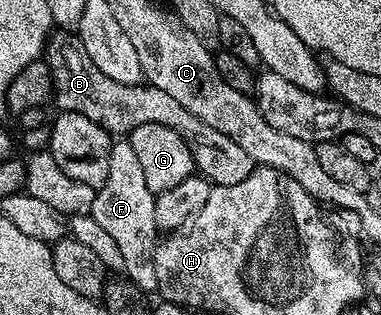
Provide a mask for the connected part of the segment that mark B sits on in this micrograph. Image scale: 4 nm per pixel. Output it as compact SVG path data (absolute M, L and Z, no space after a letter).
M58 28L52 29L51 34L47 37L45 61L53 76L53 88L55 89L53 102L54 105L59 105L60 111L81 112L81 116L89 116L89 120L93 120L93 124L101 124L101 128L105 128L107 133L112 136L130 135L131 130L141 124L165 124L165 128L173 128L173 132L177 132L177 136L181 136L181 140L185 140L195 161L196 171L216 186L239 184L241 180L245 180L245 176L249 176L251 170L255 169L257 163L249 156L249 152L245 152L245 148L233 144L233 140L229 140L229 136L225 136L225 132L217 132L217 128L205 124L205 120L201 120L198 116L193 116L193 112L189 112L189 108L183 107L173 96L161 92L161 88L150 84L117 84L117 80L109 80L109 76L105 76L105 72L101 72L101 68L97 68L97 64L93 64L93 60L89 60L82 44L79 43L78 33Z

